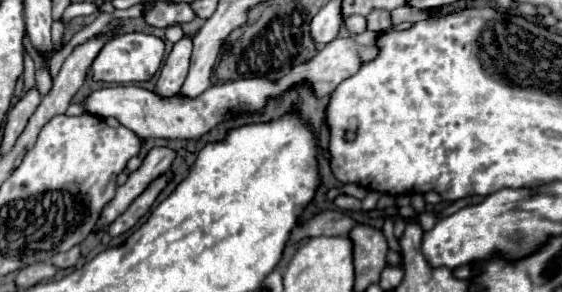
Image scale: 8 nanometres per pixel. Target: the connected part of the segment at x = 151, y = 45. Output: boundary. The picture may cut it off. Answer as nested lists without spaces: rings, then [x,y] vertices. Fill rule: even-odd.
[[[122,34],[112,38],[104,44],[100,54],[92,62],[92,78],[96,82],[110,82],[110,84],[130,84],[130,82],[144,82],[150,80],[164,58],[164,42],[150,34]]]

